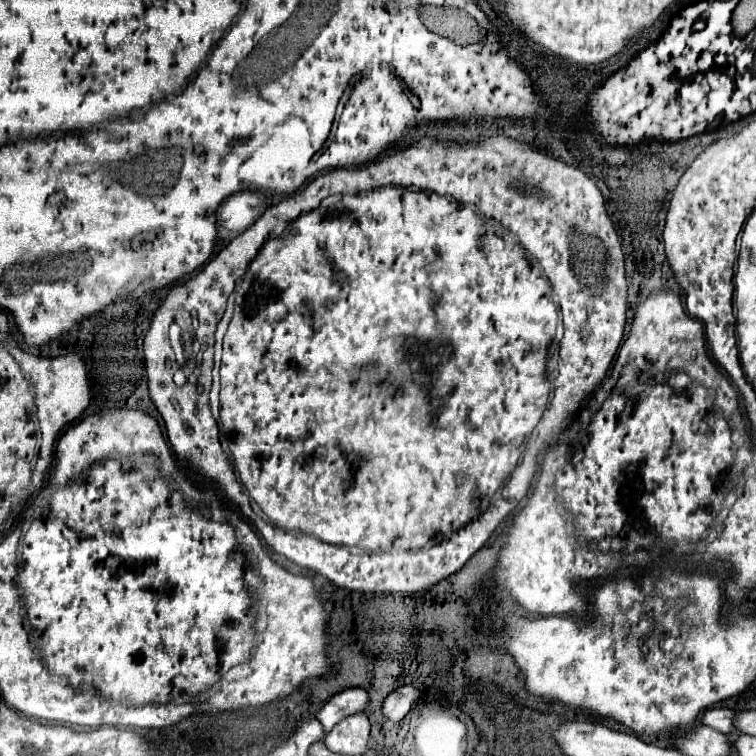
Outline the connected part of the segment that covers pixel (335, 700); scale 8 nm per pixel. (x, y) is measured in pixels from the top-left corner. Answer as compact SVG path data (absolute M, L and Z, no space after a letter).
M348 688L334 694L326 702L326 706L318 712L318 720L322 722L324 732L328 734L340 722L340 718L346 718L350 714L360 714L360 712L366 714L368 704L370 704L370 696L364 688Z

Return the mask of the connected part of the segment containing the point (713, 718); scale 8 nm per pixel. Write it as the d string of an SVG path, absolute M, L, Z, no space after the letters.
M710 708L710 710L706 710L702 722L706 726L710 726L710 728L714 726L714 730L730 734L730 732L736 732L734 718L736 718L736 710L730 710L730 708Z

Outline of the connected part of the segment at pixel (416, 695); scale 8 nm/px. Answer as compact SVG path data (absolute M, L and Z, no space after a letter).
M400 686L396 688L386 700L384 700L384 716L388 720L394 720L394 722L400 722L412 708L416 702L422 700L422 692L414 686Z

